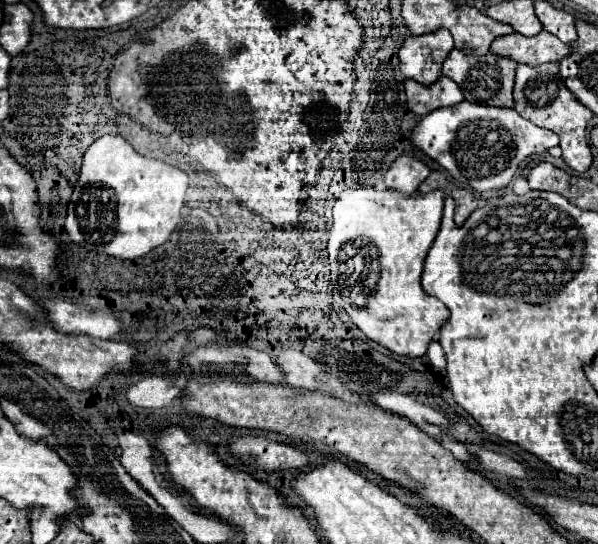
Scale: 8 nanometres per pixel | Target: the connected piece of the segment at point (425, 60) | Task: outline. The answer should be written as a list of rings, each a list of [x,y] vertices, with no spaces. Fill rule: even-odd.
[[[441,28],[423,36],[407,36],[401,50],[401,72],[419,84],[431,84],[441,76],[441,64],[453,50],[449,30]]]

